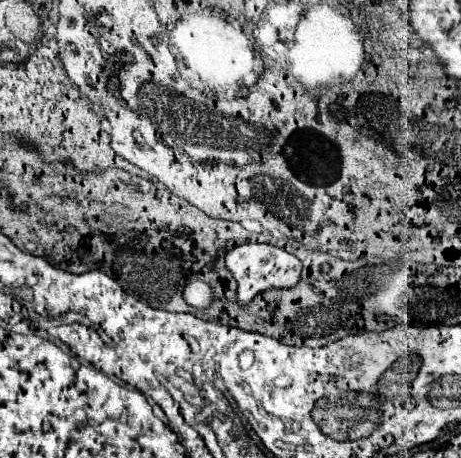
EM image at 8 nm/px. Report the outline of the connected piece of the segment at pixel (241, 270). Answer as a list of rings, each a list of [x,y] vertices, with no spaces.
[[[244,243],[236,245],[225,255],[227,269],[237,282],[236,303],[250,305],[250,301],[264,289],[288,289],[298,283],[302,263],[288,251],[266,243]]]

